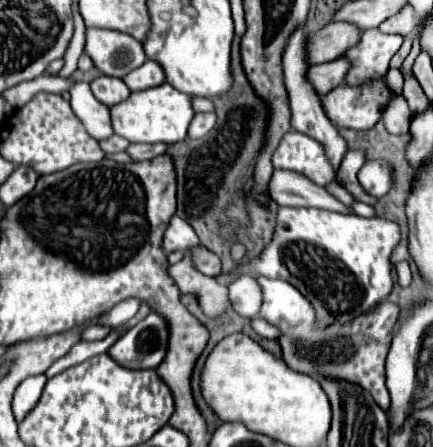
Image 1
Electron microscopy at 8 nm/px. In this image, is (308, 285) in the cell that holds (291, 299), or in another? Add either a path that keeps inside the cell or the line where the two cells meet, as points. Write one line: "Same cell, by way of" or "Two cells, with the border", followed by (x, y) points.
Two cells, with the border (273, 279), (288, 281), (294, 288), (297, 288), (304, 295), (304, 298), (309, 300), (309, 305), (312, 305), (315, 316)

